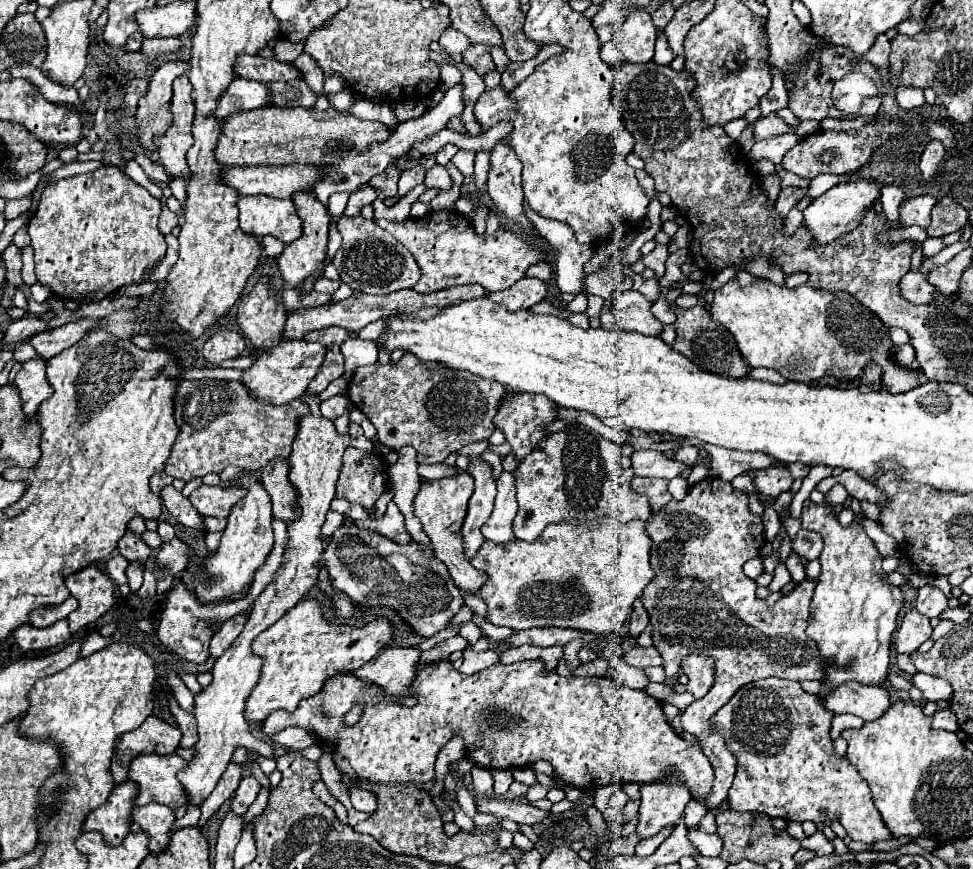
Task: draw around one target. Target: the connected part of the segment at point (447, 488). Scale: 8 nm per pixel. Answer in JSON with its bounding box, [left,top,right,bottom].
[413,469,487,593]

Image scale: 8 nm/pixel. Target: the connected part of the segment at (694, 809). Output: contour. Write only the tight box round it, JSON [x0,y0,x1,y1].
[685,799,707,831]

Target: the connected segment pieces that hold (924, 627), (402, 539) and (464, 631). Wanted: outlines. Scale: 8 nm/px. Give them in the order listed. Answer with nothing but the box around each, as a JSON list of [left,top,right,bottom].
[[893,609,933,655],[355,503,413,545],[461,623,481,647]]

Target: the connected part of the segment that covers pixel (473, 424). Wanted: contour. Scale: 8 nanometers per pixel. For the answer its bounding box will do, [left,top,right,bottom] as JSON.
[349,355,505,463]

